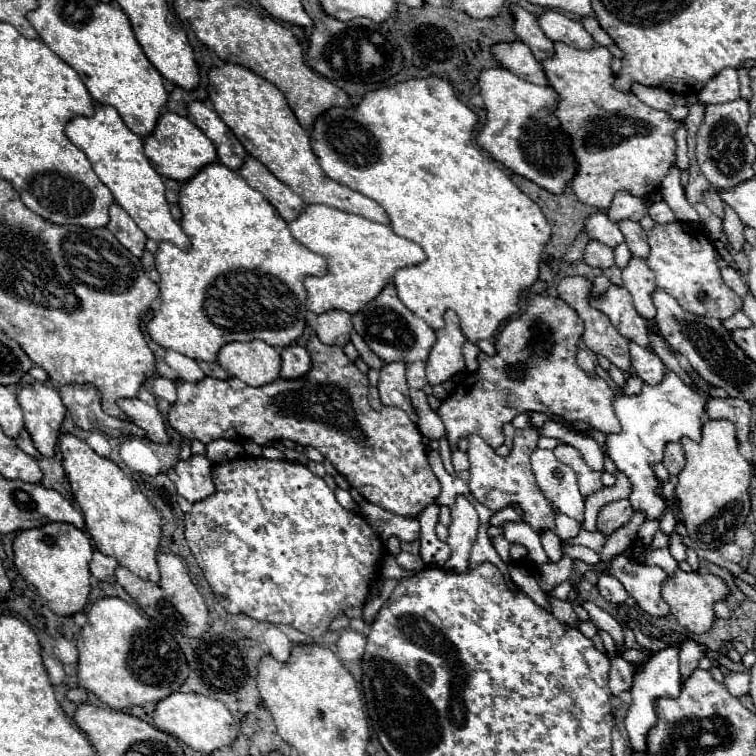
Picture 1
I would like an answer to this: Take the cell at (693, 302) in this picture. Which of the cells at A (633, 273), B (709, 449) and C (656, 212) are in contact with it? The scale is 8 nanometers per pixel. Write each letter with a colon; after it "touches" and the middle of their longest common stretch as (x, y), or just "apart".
A: touches (652, 271)
B: apart
C: touches (665, 222)

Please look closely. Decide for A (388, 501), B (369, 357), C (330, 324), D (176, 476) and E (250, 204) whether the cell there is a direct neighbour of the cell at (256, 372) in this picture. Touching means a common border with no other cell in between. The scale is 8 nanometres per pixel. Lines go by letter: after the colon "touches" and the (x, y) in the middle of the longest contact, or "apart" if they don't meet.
A: touches (250, 385)
B: apart
C: apart
D: apart
E: touches (246, 341)

